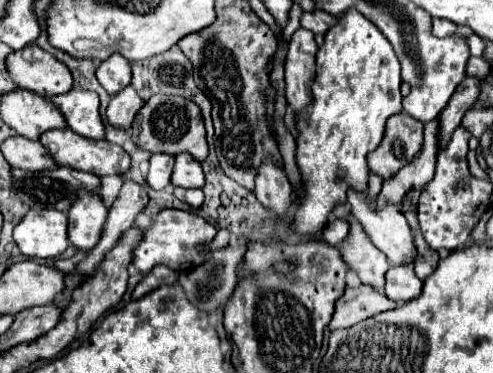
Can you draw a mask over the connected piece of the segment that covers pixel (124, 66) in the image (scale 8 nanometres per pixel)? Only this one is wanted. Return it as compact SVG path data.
M111 55L97 69L97 79L109 95L117 95L131 83L131 65L121 55Z

